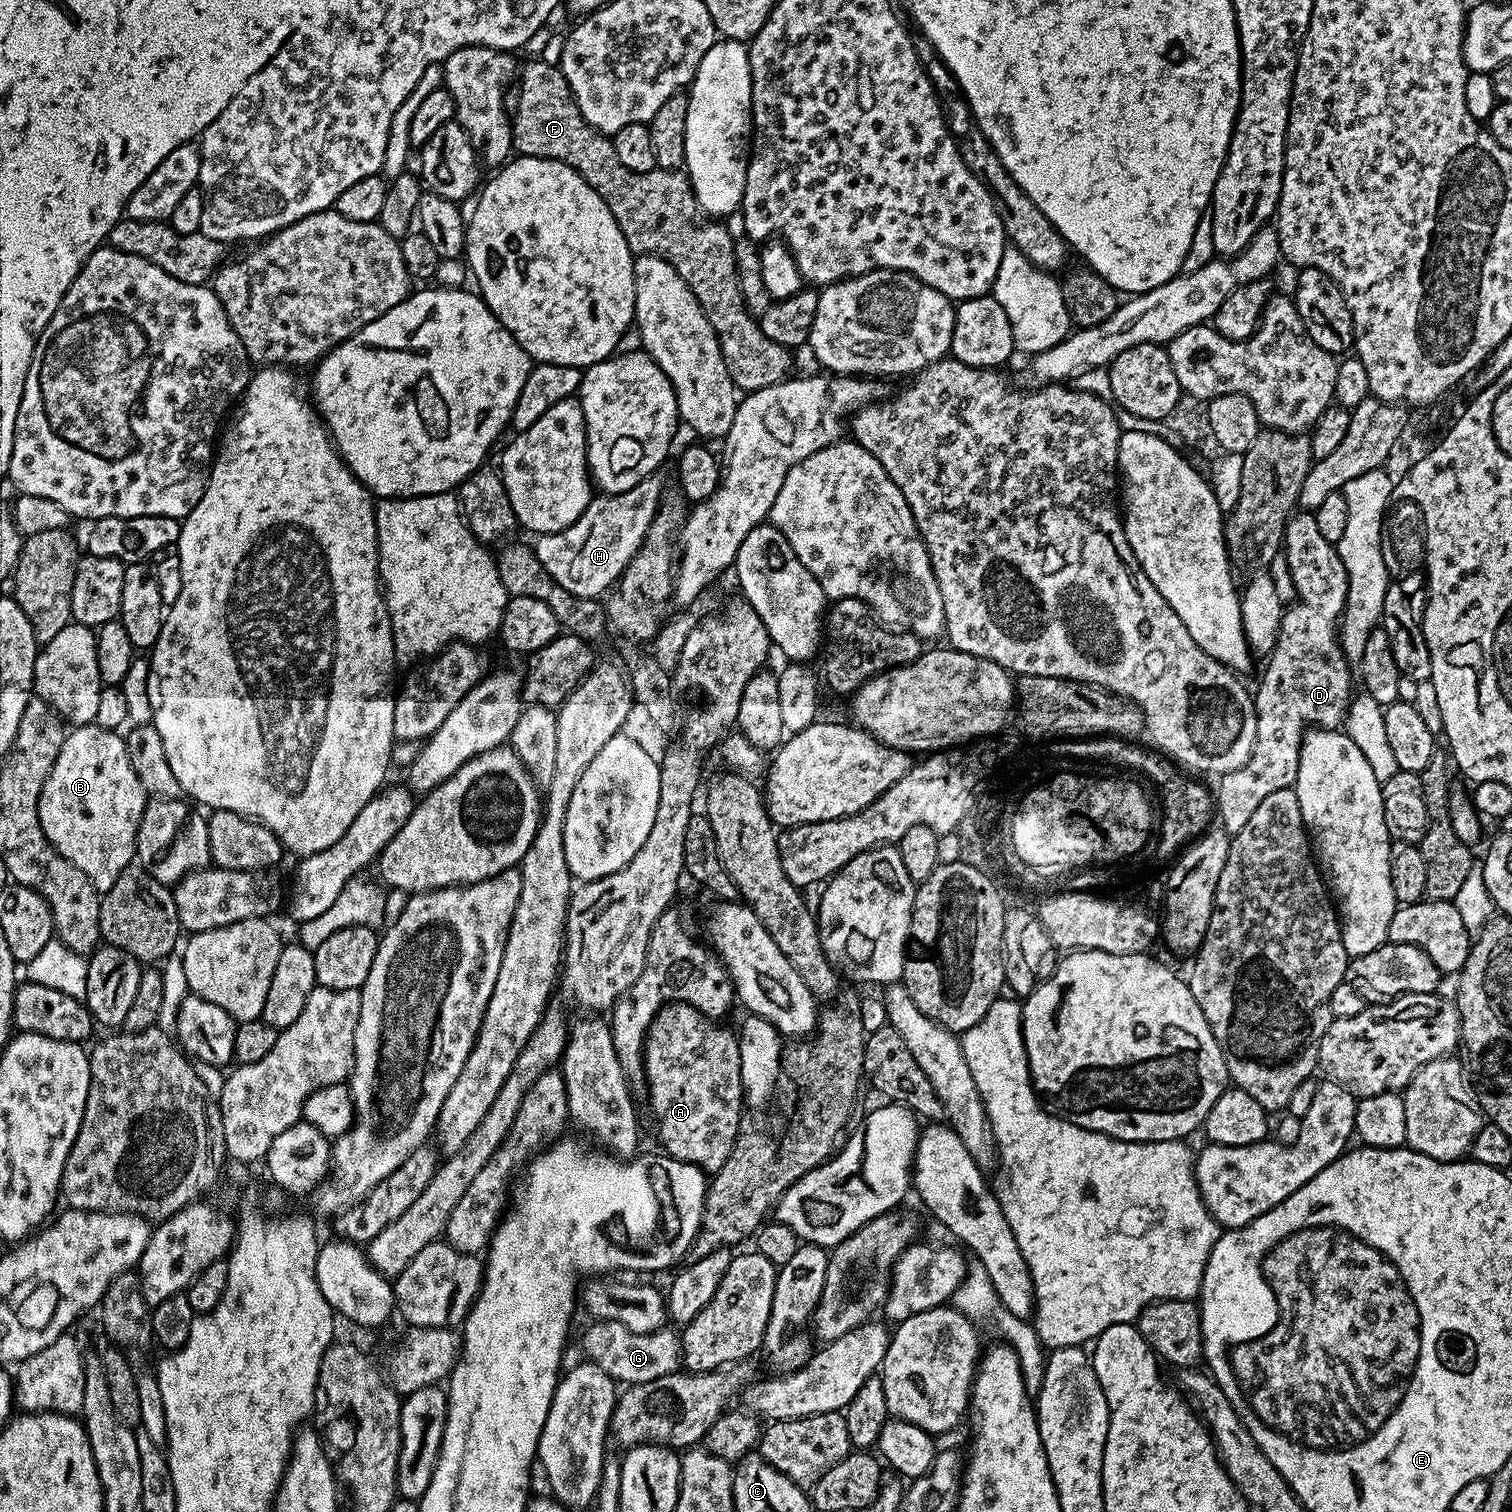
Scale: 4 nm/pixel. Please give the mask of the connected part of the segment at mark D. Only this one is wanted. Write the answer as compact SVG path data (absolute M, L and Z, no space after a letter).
M1304 510L1298 514L1292 514L1288 517L1288 521L1284 526L1284 542L1282 548L1282 558L1288 563L1290 570L1290 578L1294 589L1296 601L1289 603L1283 609L1283 616L1280 620L1279 632L1276 635L1276 644L1266 656L1268 665L1264 668L1264 673L1260 676L1260 685L1254 688L1254 703L1256 705L1256 741L1254 742L1254 750L1250 754L1250 758L1246 762L1246 766L1242 766L1233 772L1223 773L1219 777L1220 780L1214 787L1214 812L1218 817L1219 827L1223 828L1228 833L1229 837L1234 837L1238 834L1238 830L1242 830L1242 826L1246 826L1253 815L1254 810L1258 810L1258 805L1264 801L1269 794L1274 794L1274 790L1282 790L1283 788L1291 788L1295 785L1296 775L1298 774L1298 758L1300 757L1300 744L1304 741L1304 734L1309 726L1318 728L1330 728L1333 730L1339 729L1343 725L1344 717L1348 711L1348 705L1352 703L1354 689L1352 689L1352 680L1354 684L1354 672L1350 669L1349 661L1344 659L1344 652L1340 648L1338 639L1338 625L1344 615L1344 603L1348 597L1348 575L1346 574L1346 566L1342 562L1337 545L1326 542L1326 538L1322 538L1322 533L1318 530L1318 522L1315 515L1311 511Z

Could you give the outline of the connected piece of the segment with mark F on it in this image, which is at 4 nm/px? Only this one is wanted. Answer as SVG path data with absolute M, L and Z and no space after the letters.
M536 58L532 60L528 65L521 67L518 72L518 83L516 88L516 112L511 113L510 119L512 121L512 147L519 155L533 156L534 158L550 158L562 162L566 166L570 166L575 170L578 175L584 179L594 190L598 190L598 194L602 198L602 202L606 202L606 206L610 206L610 214L614 214L614 222L618 222L618 226L622 230L622 234L626 238L626 242L630 246L630 250L636 256L657 256L662 258L666 262L670 262L670 266L674 266L674 270L678 270L678 274L682 278L682 282L686 282L686 286L690 286L690 290L694 294L694 298L698 298L698 302L702 306L702 310L706 314L706 318L710 322L710 326L714 330L714 334L718 338L720 343L720 349L722 350L722 358L726 362L728 367L728 373L730 378L736 384L737 389L741 393L747 394L750 392L757 392L762 390L766 386L774 386L780 383L782 380L789 379L790 373L788 372L792 368L792 356L793 354L787 347L780 344L776 344L771 341L770 338L763 333L760 329L760 322L757 317L748 312L747 306L744 304L742 290L739 288L739 278L736 273L735 264L735 244L736 241L732 240L730 234L727 233L727 226L724 222L721 222L716 218L706 218L705 213L700 210L700 203L696 201L696 195L692 189L692 184L689 182L687 175L683 171L673 170L671 168L653 168L650 172L631 172L626 170L618 162L618 158L614 154L614 146L611 139L605 133L598 132L596 129L590 127L586 121L582 118L582 114L578 110L578 106L574 102L572 97L572 91L570 86L566 82L566 78L562 74L562 70L555 64L548 64L542 58Z

